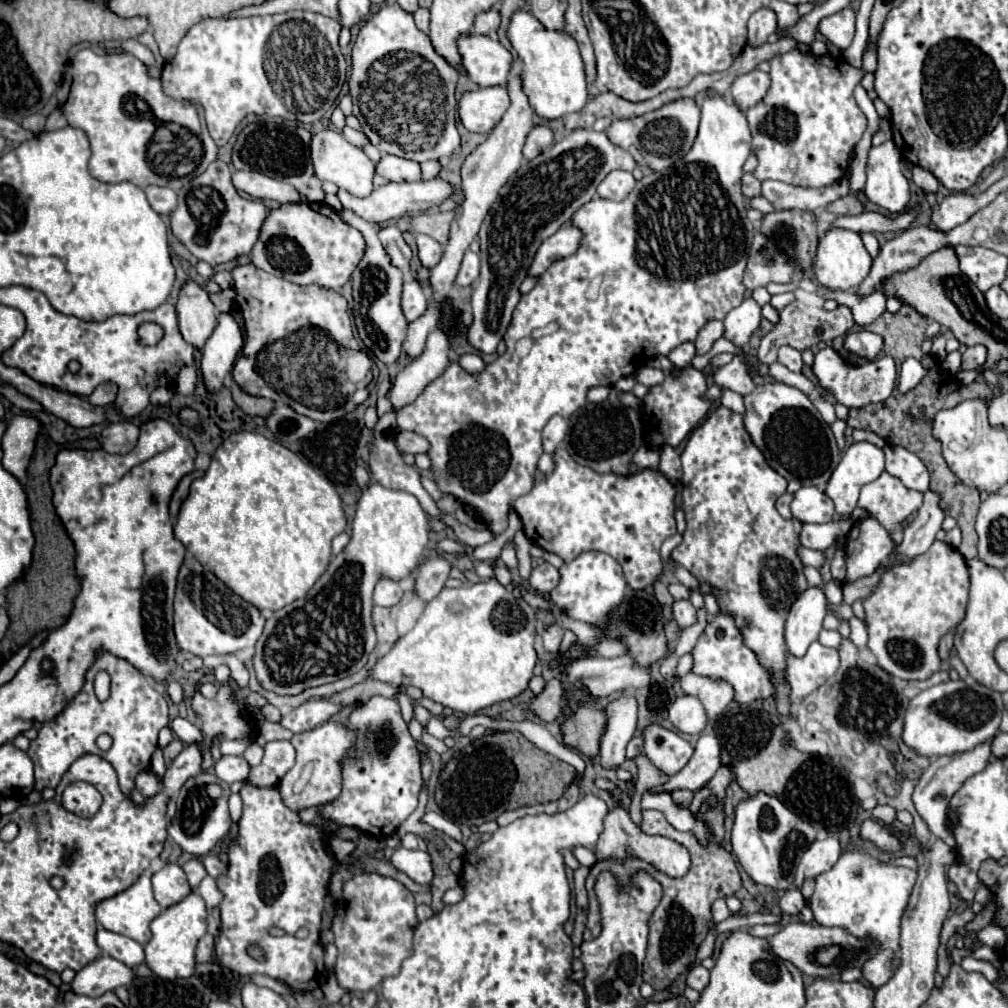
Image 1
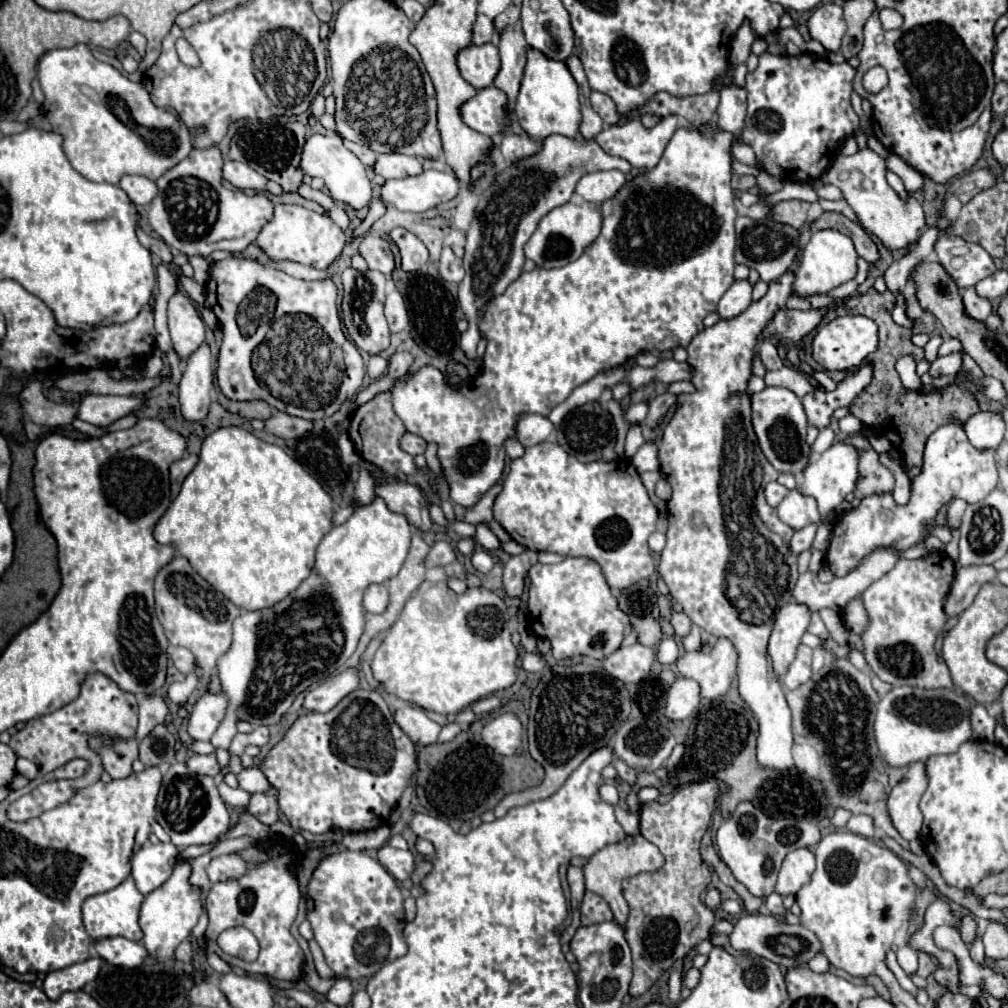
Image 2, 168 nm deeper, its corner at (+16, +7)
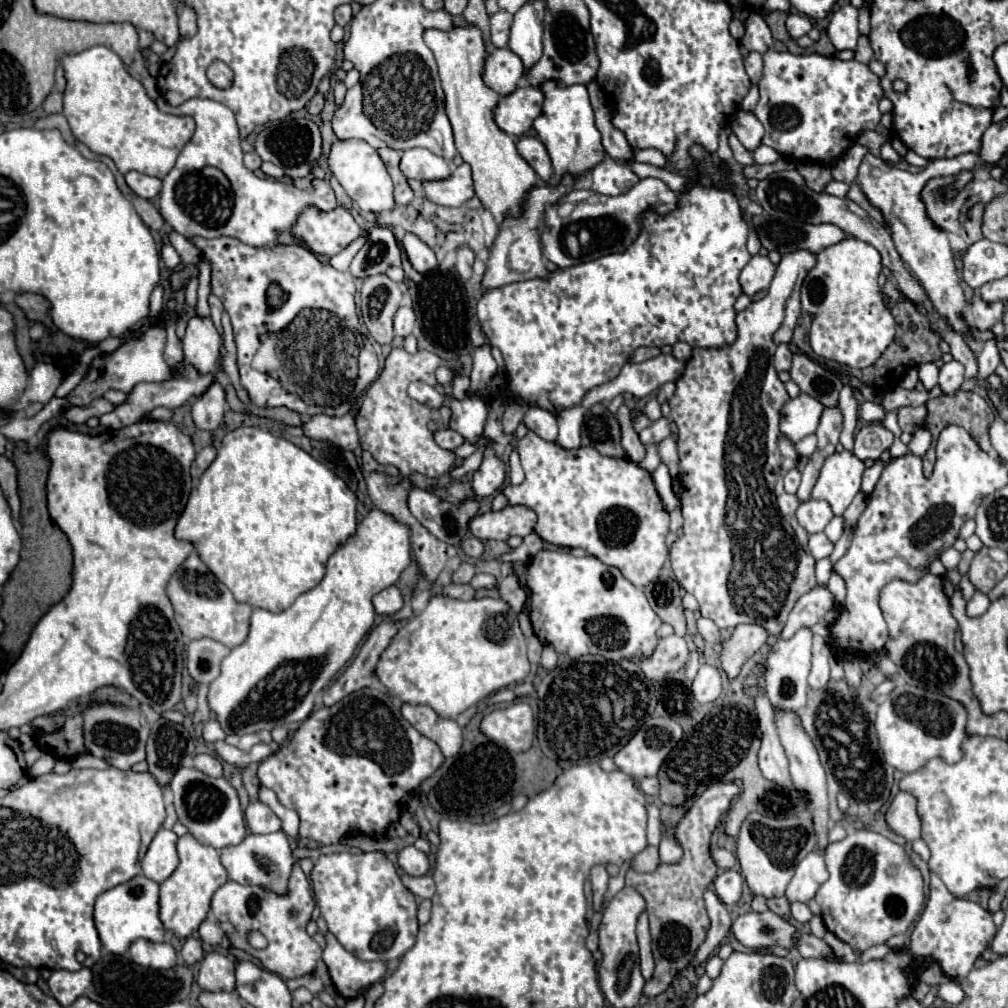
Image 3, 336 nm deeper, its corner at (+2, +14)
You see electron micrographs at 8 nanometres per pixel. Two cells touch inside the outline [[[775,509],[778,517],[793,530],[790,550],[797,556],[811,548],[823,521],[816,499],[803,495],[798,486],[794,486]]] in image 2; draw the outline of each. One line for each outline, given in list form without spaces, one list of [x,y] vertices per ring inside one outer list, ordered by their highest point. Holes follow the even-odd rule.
[[[794,486],[775,507],[778,517],[792,528],[801,529],[811,523],[822,522],[821,514],[814,497],[800,493]]]
[[[822,522],[811,523],[801,529],[793,530],[793,535],[790,541],[790,550],[797,556],[805,549],[809,549],[813,546],[815,536],[817,536],[817,530],[821,526]]]

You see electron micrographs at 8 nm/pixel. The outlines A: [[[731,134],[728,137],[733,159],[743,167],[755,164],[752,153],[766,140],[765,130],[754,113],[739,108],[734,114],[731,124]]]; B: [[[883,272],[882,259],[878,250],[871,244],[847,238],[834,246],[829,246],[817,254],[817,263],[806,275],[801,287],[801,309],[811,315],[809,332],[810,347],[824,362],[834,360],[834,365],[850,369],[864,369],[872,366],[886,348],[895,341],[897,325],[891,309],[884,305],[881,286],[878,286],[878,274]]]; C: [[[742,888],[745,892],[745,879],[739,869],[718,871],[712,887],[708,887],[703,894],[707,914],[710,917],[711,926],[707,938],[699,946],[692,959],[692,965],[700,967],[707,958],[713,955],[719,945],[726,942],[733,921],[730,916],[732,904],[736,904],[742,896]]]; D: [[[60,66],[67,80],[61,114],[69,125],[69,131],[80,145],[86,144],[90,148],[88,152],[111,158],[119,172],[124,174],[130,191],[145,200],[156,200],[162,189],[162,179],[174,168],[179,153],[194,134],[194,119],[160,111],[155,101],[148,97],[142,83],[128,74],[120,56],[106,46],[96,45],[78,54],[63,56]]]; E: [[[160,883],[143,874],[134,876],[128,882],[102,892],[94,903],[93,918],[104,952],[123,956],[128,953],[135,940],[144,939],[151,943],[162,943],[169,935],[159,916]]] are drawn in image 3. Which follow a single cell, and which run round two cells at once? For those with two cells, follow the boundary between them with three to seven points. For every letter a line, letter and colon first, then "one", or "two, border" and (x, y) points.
A: two, border (731, 133), (740, 143), (751, 153)
B: one
C: two, border (711, 888), (719, 899), (730, 908)
D: two, border (124, 175), (130, 170), (135, 170), (158, 177), (161, 180)
E: one

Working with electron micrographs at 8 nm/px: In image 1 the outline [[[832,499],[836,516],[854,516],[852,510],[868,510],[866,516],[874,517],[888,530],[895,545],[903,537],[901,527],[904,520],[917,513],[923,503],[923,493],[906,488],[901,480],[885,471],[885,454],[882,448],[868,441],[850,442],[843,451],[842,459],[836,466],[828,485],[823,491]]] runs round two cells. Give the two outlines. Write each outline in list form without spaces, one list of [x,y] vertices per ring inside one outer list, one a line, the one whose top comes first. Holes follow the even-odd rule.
[[[868,441],[850,442],[843,451],[842,459],[836,466],[832,476],[828,480],[828,485],[823,491],[826,496],[832,499],[836,516],[854,516],[852,510],[858,510],[857,503],[861,488],[864,485],[874,482],[882,472],[885,471],[885,454],[882,448],[870,444]]]
[[[884,471],[874,482],[870,482],[861,488],[857,507],[860,511],[861,508],[868,510],[868,512],[864,512],[866,516],[879,520],[884,526],[884,529],[888,530],[895,545],[897,545],[902,541],[903,529],[901,525],[903,521],[910,519],[912,515],[917,513],[922,503],[923,493],[917,492],[917,490],[911,490],[911,488],[906,488],[900,479]]]

